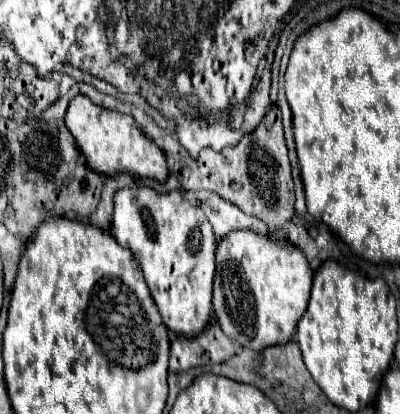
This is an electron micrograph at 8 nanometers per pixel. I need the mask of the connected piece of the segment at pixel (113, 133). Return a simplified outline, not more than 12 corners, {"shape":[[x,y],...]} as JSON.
{"shape":[[79,94],[65,124],[91,170],[167,180],[133,116]]}

